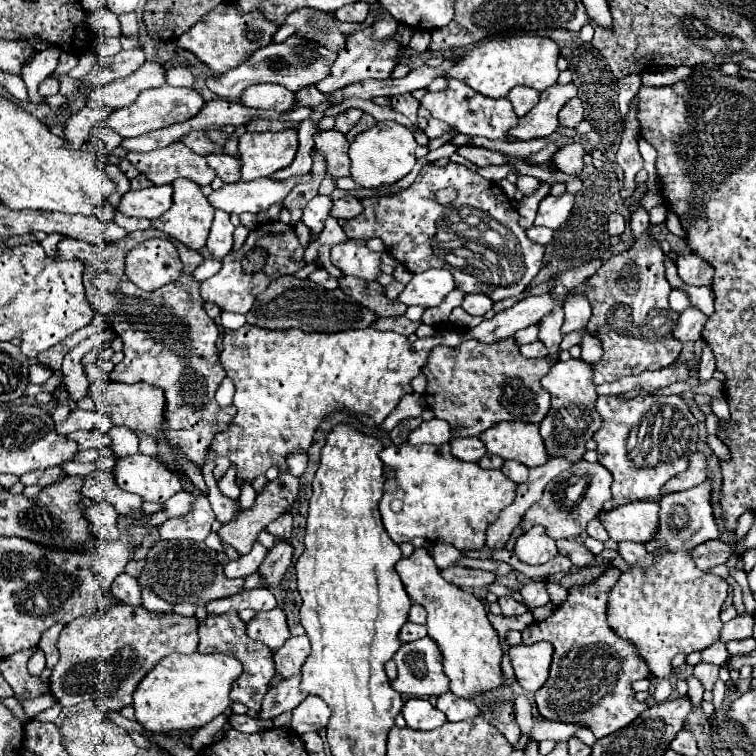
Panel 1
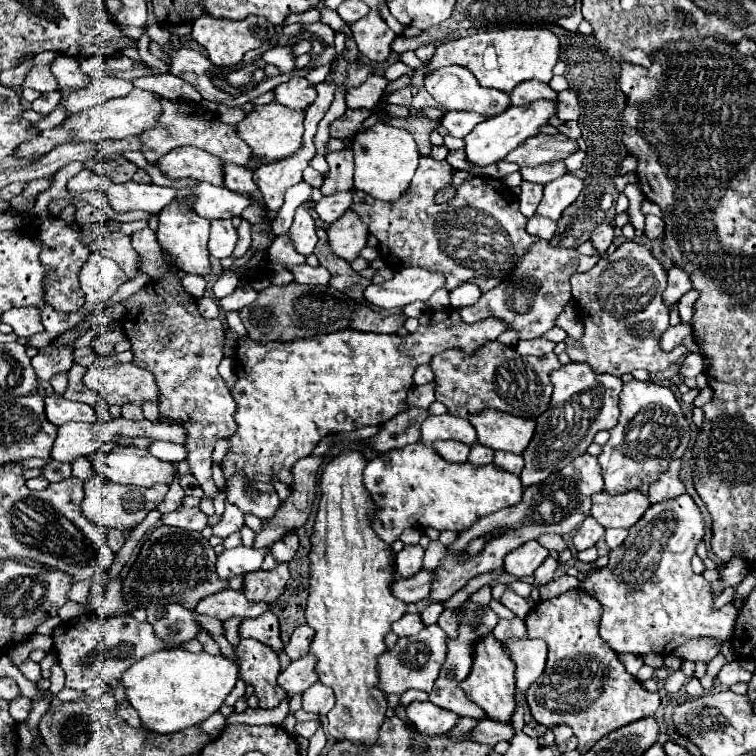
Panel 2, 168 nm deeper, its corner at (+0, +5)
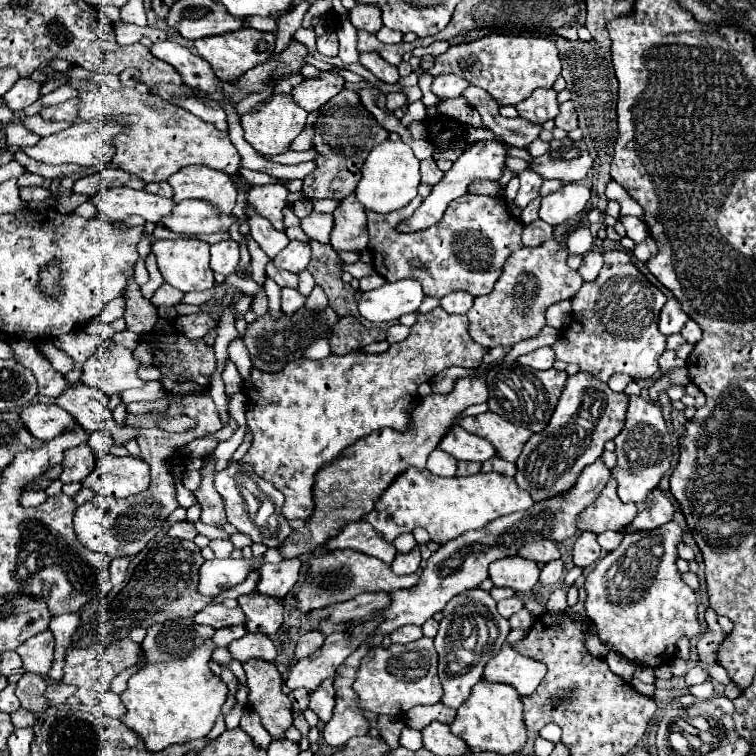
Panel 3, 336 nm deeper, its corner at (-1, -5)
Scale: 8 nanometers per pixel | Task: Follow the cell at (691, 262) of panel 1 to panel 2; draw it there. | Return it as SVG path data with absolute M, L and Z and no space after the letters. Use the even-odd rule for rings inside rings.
M673 266L673 268L669 270L669 284L667 284L665 292L663 292L663 302L665 302L665 306L667 306L667 308L675 306L675 304L679 302L679 298L681 298L685 292L689 292L689 290L691 290L689 274L683 272L681 268Z

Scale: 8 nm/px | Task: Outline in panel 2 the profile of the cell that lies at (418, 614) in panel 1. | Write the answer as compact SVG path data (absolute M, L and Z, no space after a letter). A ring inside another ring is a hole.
M431 602L431 604L427 604L419 614L421 614L421 618L423 618L423 624L425 624L425 626L431 626L431 624L437 624L441 612L443 612L443 606L441 606L439 602Z

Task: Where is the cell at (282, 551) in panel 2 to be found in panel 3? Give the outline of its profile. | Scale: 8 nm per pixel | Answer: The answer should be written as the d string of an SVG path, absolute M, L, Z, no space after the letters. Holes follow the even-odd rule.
M290 558L290 560L280 560L278 564L266 564L260 570L260 582L256 590L266 596L278 596L284 598L294 584L298 582L298 572L300 572L300 560Z

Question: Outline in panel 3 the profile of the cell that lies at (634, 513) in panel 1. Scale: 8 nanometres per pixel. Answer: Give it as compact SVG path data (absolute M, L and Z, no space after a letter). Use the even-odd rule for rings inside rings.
M610 478L606 488L600 492L600 496L580 514L578 528L590 530L590 532L606 532L606 530L626 530L634 516L638 514L636 504L624 504L616 494L616 482Z

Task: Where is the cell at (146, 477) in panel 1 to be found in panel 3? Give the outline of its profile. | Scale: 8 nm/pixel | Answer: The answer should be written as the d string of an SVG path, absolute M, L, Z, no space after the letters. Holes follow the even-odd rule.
M100 456L96 458L94 470L82 482L94 492L104 496L128 498L148 490L150 486L150 466L132 456Z

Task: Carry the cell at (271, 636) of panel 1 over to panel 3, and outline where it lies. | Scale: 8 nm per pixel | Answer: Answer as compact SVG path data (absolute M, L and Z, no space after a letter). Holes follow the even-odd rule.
M246 632L242 638L234 640L228 650L232 652L232 656L240 662L246 662L250 658L262 658L268 662L274 662L278 652L274 642L270 640L270 636L266 634L256 634L256 632Z

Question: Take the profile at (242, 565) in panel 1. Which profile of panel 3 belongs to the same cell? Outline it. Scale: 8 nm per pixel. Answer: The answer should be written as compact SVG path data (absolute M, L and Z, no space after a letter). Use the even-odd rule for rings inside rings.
M268 548L268 552L262 558L250 558L250 560L246 560L246 558L218 560L218 558L214 558L214 560L208 560L200 568L198 590L206 596L218 596L224 590L244 582L250 572L260 570L264 564L276 564L280 560L282 560L282 556L274 548Z

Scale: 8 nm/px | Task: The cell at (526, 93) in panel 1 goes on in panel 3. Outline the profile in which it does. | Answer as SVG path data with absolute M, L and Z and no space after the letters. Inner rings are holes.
M538 88L526 100L518 102L516 110L522 118L526 118L534 124L544 124L546 120L554 120L558 116L556 92L546 90L546 88Z

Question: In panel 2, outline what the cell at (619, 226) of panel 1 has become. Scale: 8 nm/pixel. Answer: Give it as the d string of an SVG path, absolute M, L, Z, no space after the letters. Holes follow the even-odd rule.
M601 224L601 226L597 226L595 228L595 232L591 234L591 244L593 244L593 248L595 248L595 252L599 254L599 256L603 256L605 252L607 252L607 248L609 248L609 244L613 242L613 226L611 224Z

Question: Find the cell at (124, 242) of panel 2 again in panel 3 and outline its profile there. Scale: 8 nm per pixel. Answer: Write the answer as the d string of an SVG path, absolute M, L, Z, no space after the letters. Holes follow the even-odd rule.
M136 280L128 282L126 292L124 292L124 300L126 300L124 320L126 320L128 330L132 330L136 334L150 332L158 320L158 310L150 304L150 300L146 300L142 296Z

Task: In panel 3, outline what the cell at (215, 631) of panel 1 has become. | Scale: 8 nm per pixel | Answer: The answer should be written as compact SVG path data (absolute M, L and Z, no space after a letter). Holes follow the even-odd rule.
M250 660L244 664L246 670L246 678L248 678L248 704L252 710L258 712L262 726L270 732L272 738L282 738L284 730L290 728L292 724L292 702L290 698L282 692L284 680L276 668L274 662L266 662L266 660Z

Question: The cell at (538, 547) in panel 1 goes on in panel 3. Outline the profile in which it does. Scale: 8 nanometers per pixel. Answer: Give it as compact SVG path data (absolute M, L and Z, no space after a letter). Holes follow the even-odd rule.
M522 556L502 558L490 564L490 580L494 586L512 588L514 592L530 592L538 582L540 568Z

